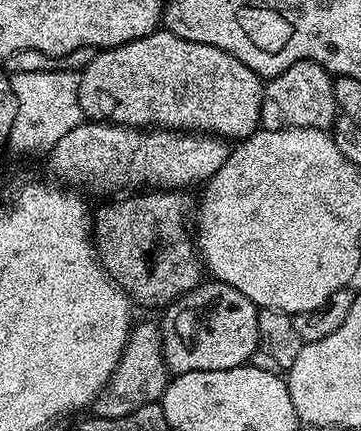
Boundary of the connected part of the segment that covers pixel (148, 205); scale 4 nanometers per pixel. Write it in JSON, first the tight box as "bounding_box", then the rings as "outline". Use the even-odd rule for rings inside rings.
{"bounding_box":[93,189,205,308],"outline":[[[156,189],[154,192],[131,192],[128,198],[107,202],[93,214],[93,241],[99,261],[136,307],[166,308],[185,292],[193,292],[204,281],[205,267],[193,237],[193,219],[197,214],[197,198],[186,189]]]}

